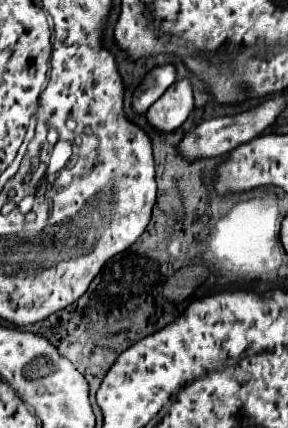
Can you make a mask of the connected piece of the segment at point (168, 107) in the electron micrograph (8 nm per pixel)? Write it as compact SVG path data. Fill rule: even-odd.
M189 80L175 82L167 92L147 110L149 124L159 132L177 130L193 110L193 92Z

